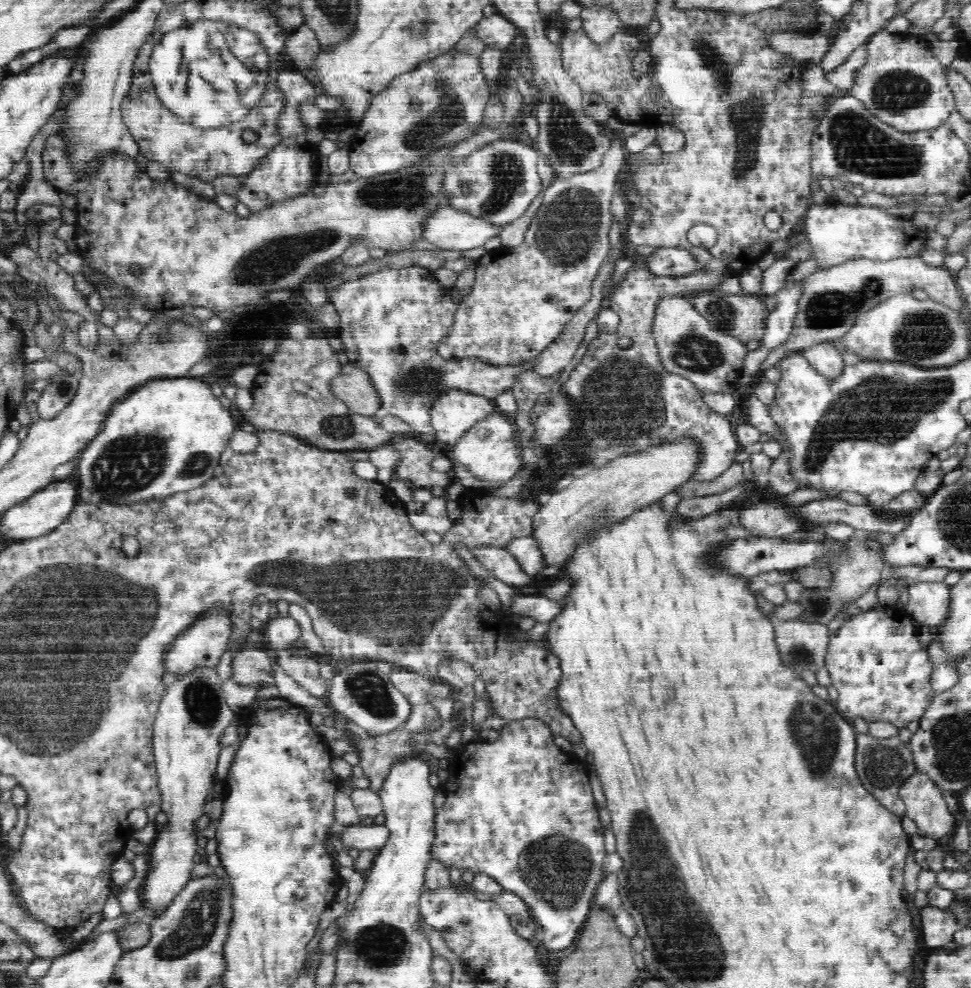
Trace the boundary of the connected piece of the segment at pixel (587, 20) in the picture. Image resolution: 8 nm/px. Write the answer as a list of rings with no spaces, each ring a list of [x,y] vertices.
[[[591,6],[581,13],[582,29],[585,35],[596,45],[604,47],[615,37],[616,32],[622,29],[622,21],[618,19],[618,13],[608,6]]]

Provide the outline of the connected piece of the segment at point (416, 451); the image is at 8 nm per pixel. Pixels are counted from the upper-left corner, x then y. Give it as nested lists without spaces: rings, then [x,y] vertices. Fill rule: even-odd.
[[[404,438],[404,440],[390,440],[390,445],[398,449],[400,455],[399,466],[395,470],[394,478],[410,480],[414,486],[446,486],[452,481],[452,476],[434,472],[430,470],[430,460],[434,458],[434,452],[422,446],[414,438]]]

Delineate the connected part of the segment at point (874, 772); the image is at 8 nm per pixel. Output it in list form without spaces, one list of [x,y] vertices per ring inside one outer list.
[[[857,732],[856,772],[861,783],[876,797],[876,800],[900,818],[905,816],[906,805],[900,798],[899,789],[908,777],[918,771],[914,764],[911,746],[900,738],[874,738]]]

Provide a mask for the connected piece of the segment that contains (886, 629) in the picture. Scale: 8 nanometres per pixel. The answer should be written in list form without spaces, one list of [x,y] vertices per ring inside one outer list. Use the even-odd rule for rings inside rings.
[[[877,607],[845,619],[834,635],[830,635],[825,658],[831,685],[838,691],[837,711],[850,722],[884,721],[899,729],[906,728],[907,724],[918,724],[936,695],[930,686],[930,677],[935,667],[934,656],[930,656],[930,648],[922,644],[922,640],[926,640],[926,636],[922,636],[923,632],[930,632],[930,627],[921,626],[897,608]]]

